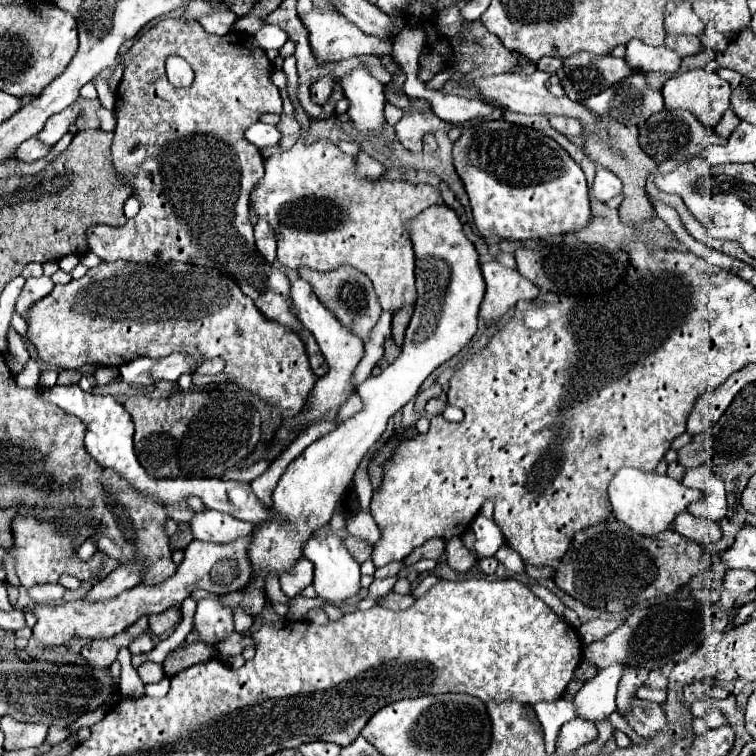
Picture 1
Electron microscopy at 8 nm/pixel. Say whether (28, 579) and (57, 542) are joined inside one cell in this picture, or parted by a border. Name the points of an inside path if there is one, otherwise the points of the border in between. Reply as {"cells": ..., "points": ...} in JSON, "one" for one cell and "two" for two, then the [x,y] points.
{"cells":"one","points":[[45,544]]}

